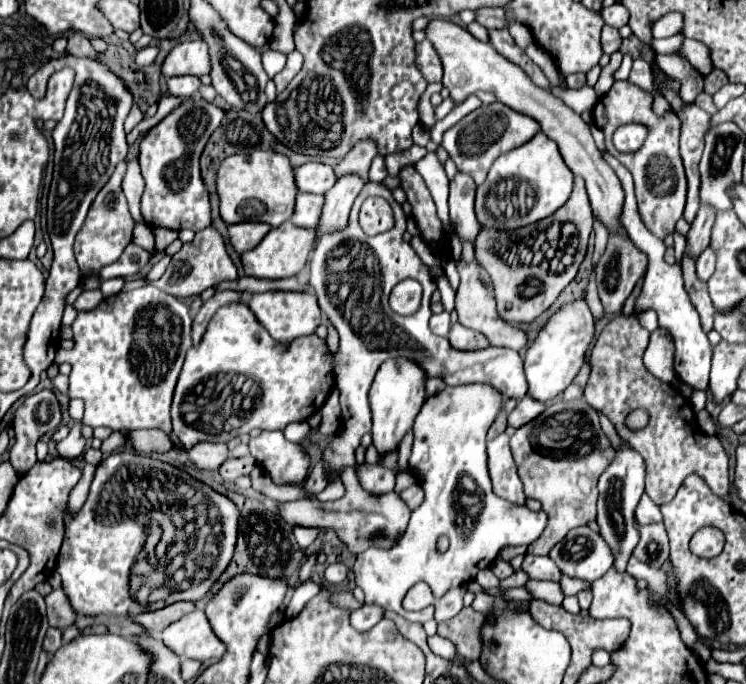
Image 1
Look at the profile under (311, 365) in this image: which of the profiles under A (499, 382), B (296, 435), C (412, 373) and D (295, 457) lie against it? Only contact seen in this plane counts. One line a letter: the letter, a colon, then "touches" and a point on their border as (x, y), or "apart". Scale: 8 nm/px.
A: touches (332, 369)
B: touches (294, 422)
C: apart
D: touches (271, 430)

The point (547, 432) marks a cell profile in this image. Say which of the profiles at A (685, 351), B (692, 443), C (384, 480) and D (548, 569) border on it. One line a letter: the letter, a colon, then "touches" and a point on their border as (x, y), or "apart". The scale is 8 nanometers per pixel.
A: apart
B: touches (590, 404)
C: apart
D: touches (537, 554)

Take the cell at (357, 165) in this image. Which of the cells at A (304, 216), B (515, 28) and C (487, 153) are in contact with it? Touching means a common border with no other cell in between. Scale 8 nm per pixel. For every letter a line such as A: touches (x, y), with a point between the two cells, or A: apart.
A: apart
B: apart
C: apart

